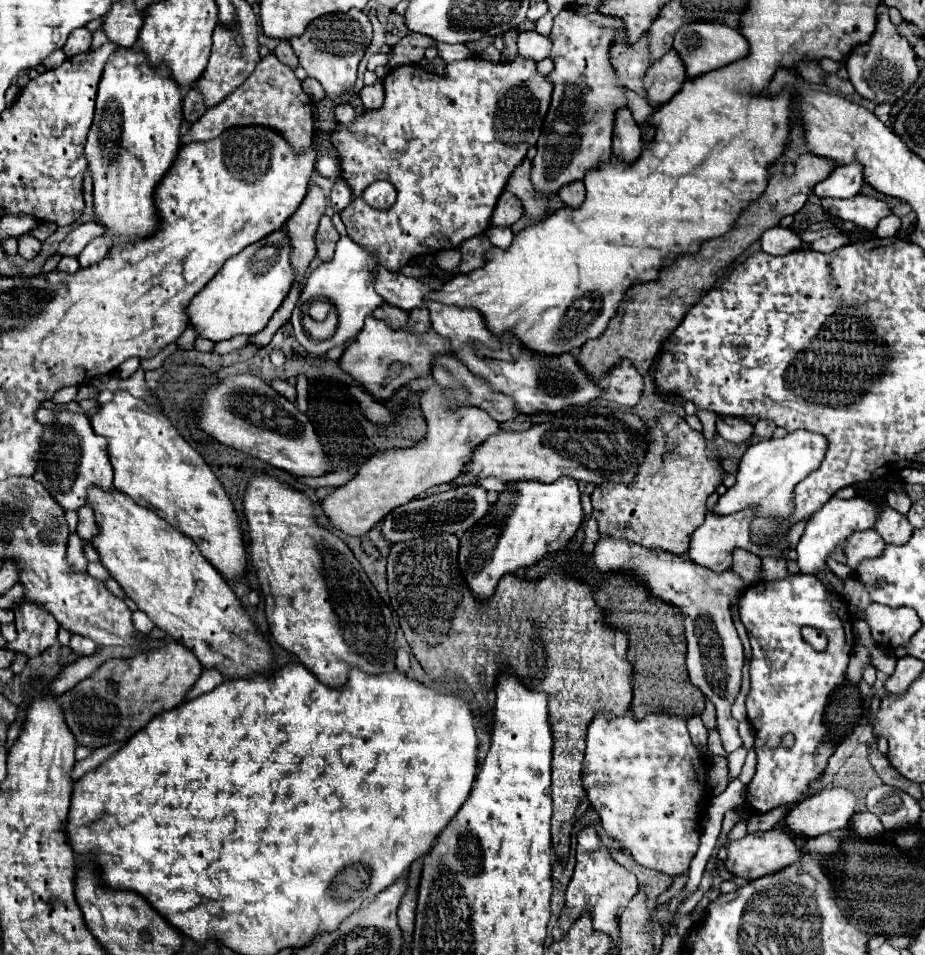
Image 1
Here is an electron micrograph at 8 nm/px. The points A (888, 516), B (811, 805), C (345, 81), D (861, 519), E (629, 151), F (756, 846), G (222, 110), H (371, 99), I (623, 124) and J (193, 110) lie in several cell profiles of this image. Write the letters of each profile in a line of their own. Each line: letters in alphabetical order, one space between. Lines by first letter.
A
B
C
D
E I
F
G
H
J

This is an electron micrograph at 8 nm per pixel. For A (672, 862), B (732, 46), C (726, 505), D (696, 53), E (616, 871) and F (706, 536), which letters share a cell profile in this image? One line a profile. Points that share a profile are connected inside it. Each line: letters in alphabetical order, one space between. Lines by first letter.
A
B D
C
E
F

